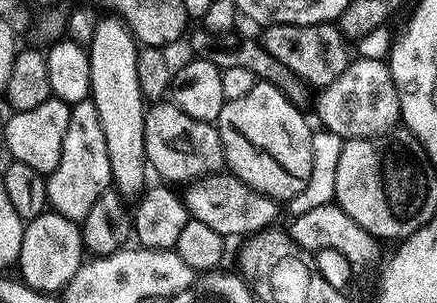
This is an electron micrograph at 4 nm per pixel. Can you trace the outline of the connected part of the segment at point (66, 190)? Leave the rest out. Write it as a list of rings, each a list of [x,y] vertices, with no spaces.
[[[90,98],[82,100],[79,104],[71,105],[69,114],[69,130],[65,130],[65,142],[61,146],[61,162],[57,162],[57,170],[47,176],[47,202],[57,214],[76,222],[82,222],[89,210],[101,198],[101,194],[112,187],[111,163],[109,150],[105,142],[105,130],[101,130],[101,118],[97,118],[97,106]]]

